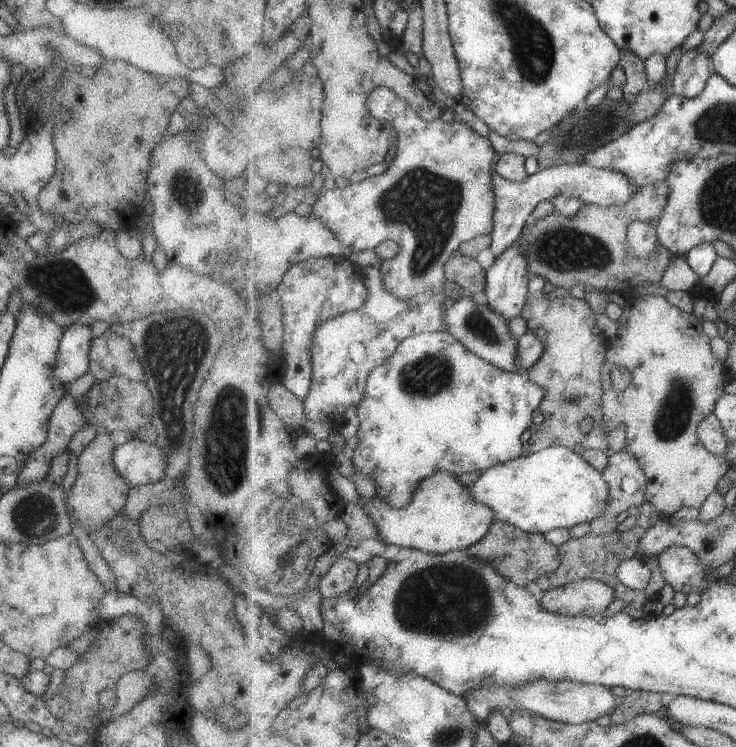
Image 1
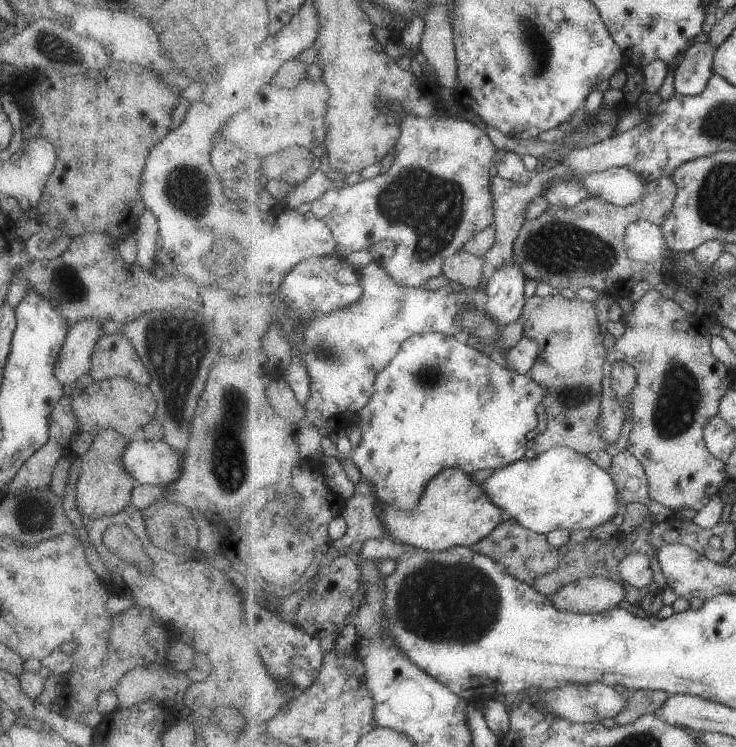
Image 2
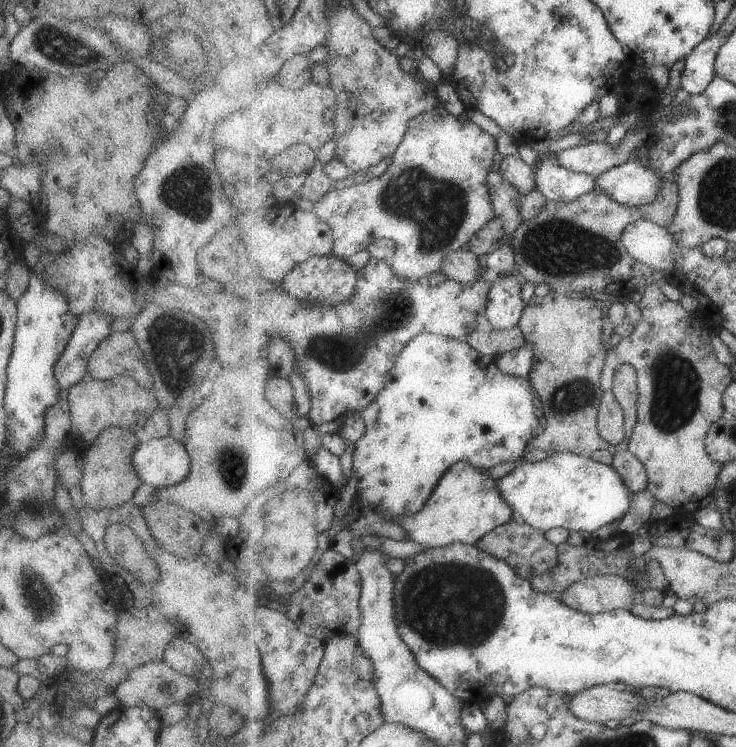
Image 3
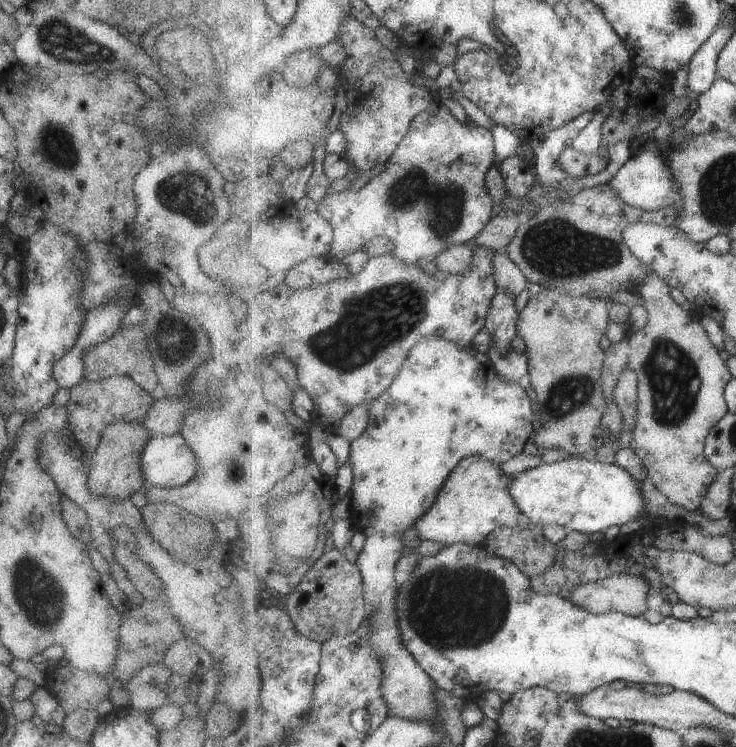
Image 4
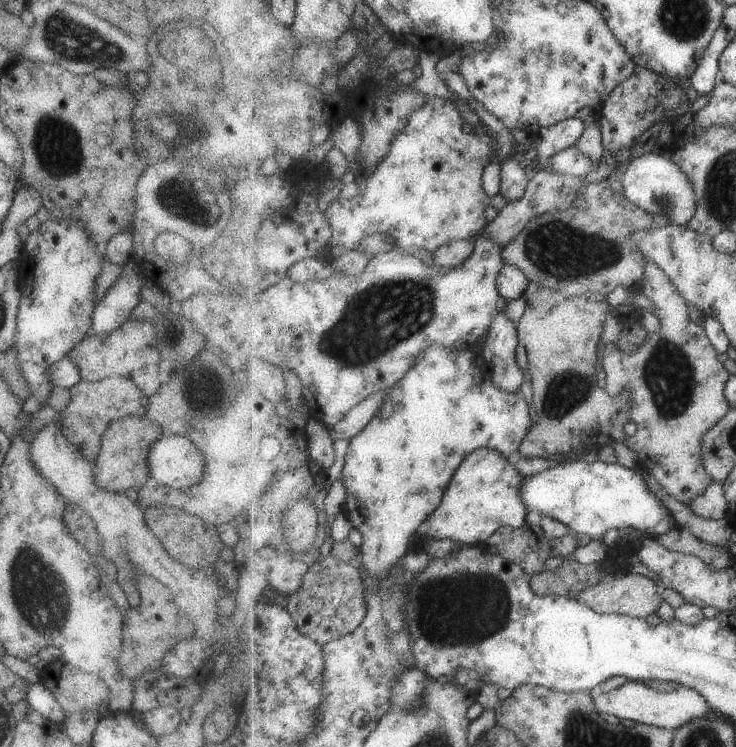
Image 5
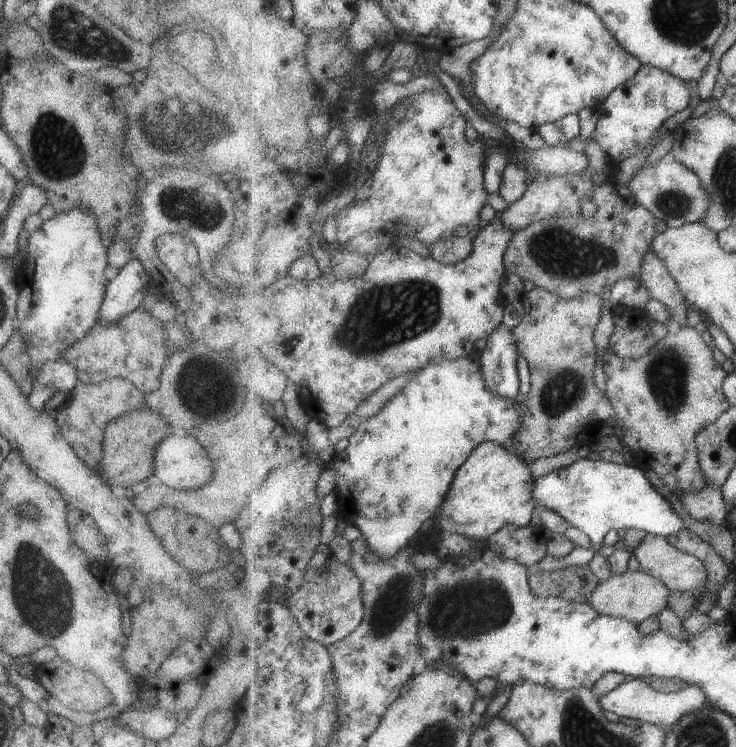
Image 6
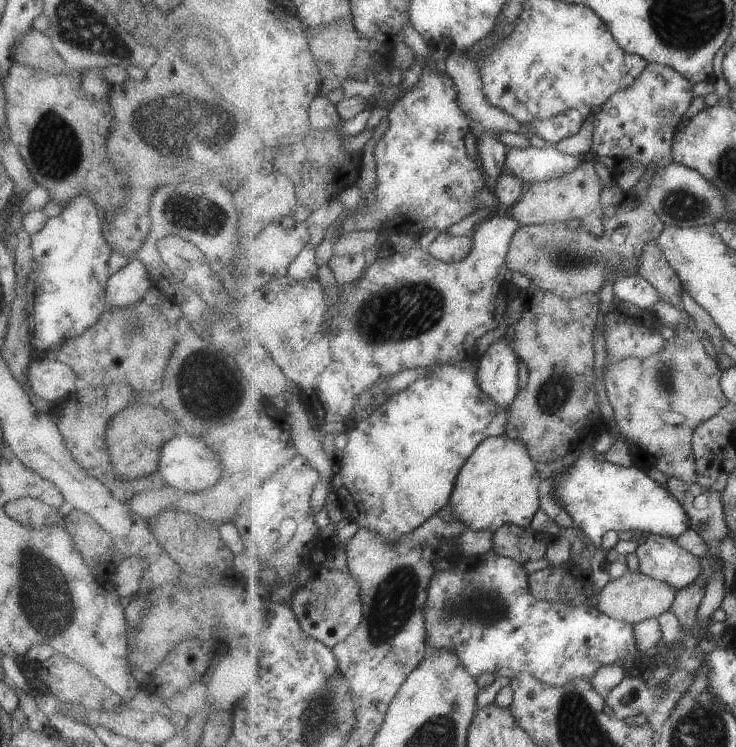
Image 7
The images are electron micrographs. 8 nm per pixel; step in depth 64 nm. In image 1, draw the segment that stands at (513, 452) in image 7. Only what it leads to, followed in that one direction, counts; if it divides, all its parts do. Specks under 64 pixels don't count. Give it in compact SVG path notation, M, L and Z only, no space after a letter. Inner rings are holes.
M336 466L331 469L329 480L332 489L347 504L357 502L363 506L363 512L367 512L377 524L379 539L387 545L443 555L457 550L468 550L487 535L491 524L495 521L495 512L489 506L475 502L469 488L453 475L451 472L437 472L429 476L414 489L411 504L403 508L391 507L378 496L372 498L361 496L353 480L345 478L339 470L336 470Z

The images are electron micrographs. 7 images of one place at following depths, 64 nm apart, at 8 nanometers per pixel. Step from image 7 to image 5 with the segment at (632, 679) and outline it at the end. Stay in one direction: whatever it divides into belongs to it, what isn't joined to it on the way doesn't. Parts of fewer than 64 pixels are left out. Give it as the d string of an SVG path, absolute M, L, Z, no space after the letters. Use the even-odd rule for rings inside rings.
M630 681L620 688L592 697L593 710L603 716L613 715L619 719L630 719L635 723L644 723L673 731L677 731L677 728L681 728L683 724L691 720L699 720L714 711L706 698L693 689L681 687L672 692L663 693L647 688L643 682Z

